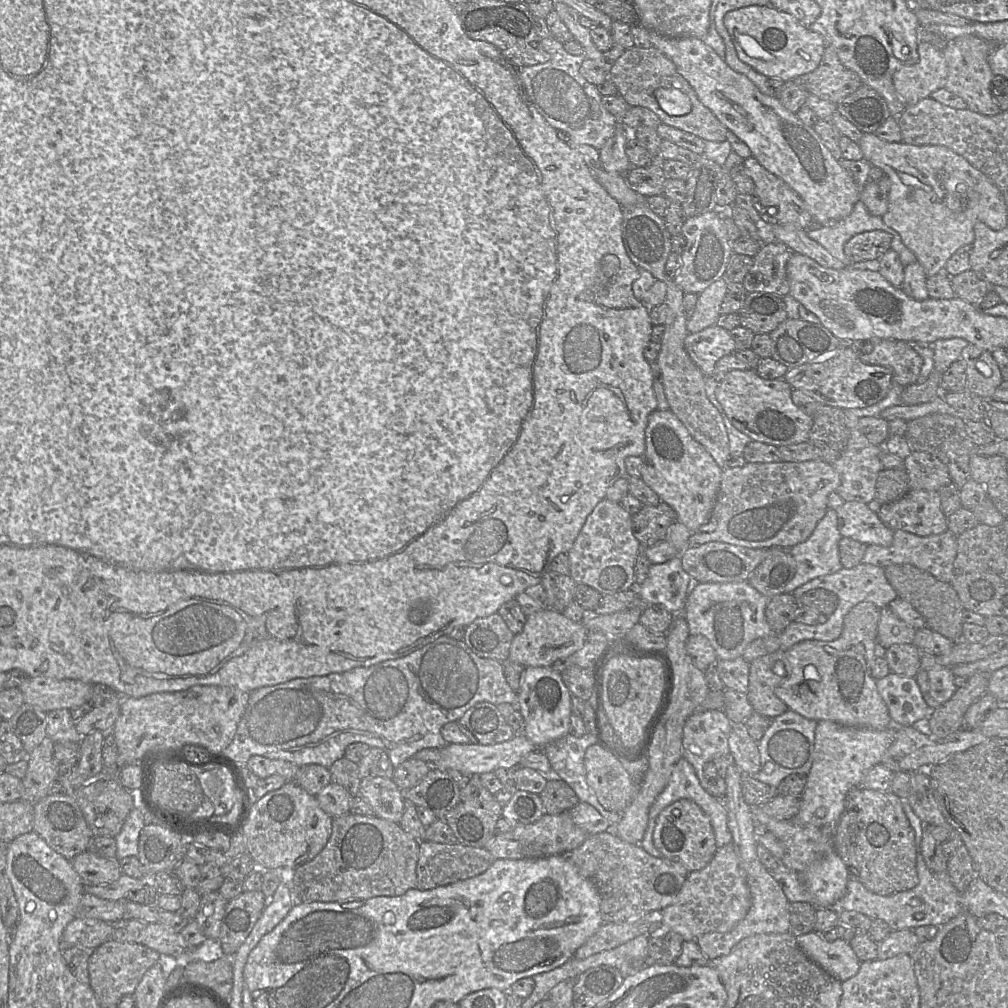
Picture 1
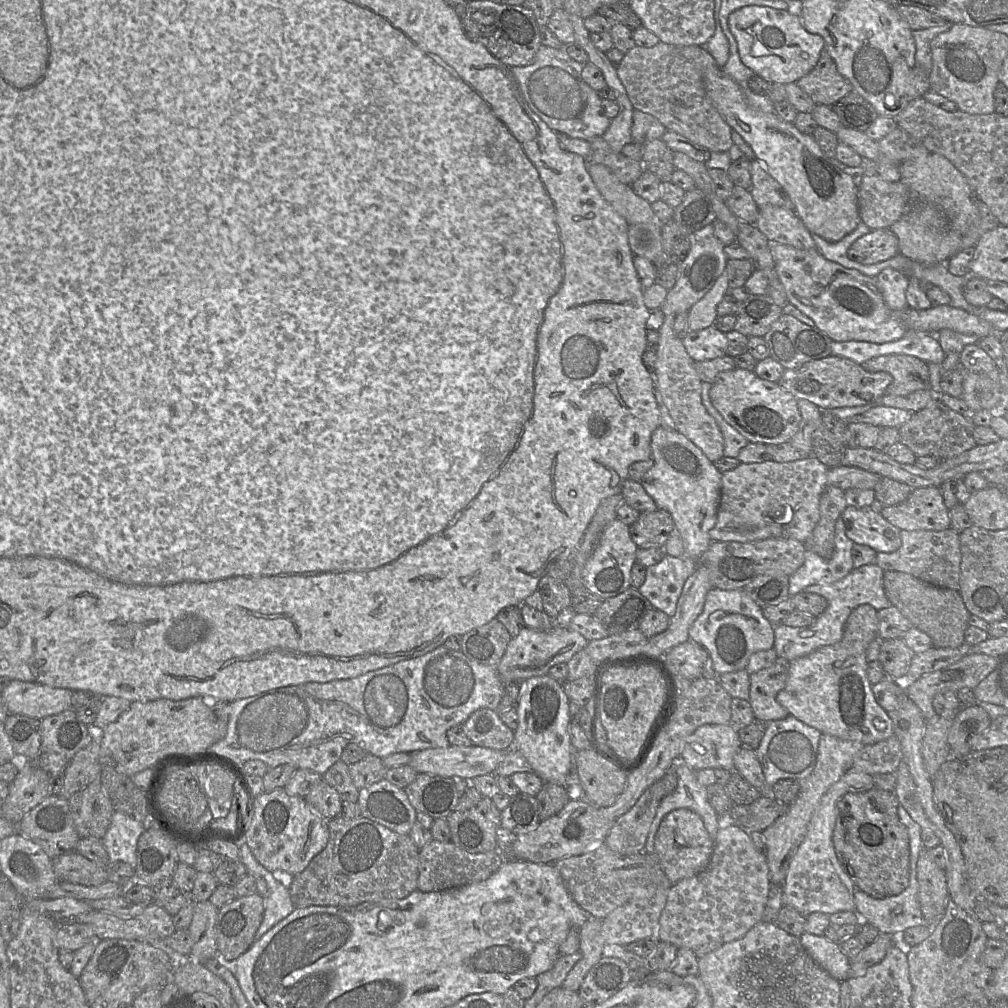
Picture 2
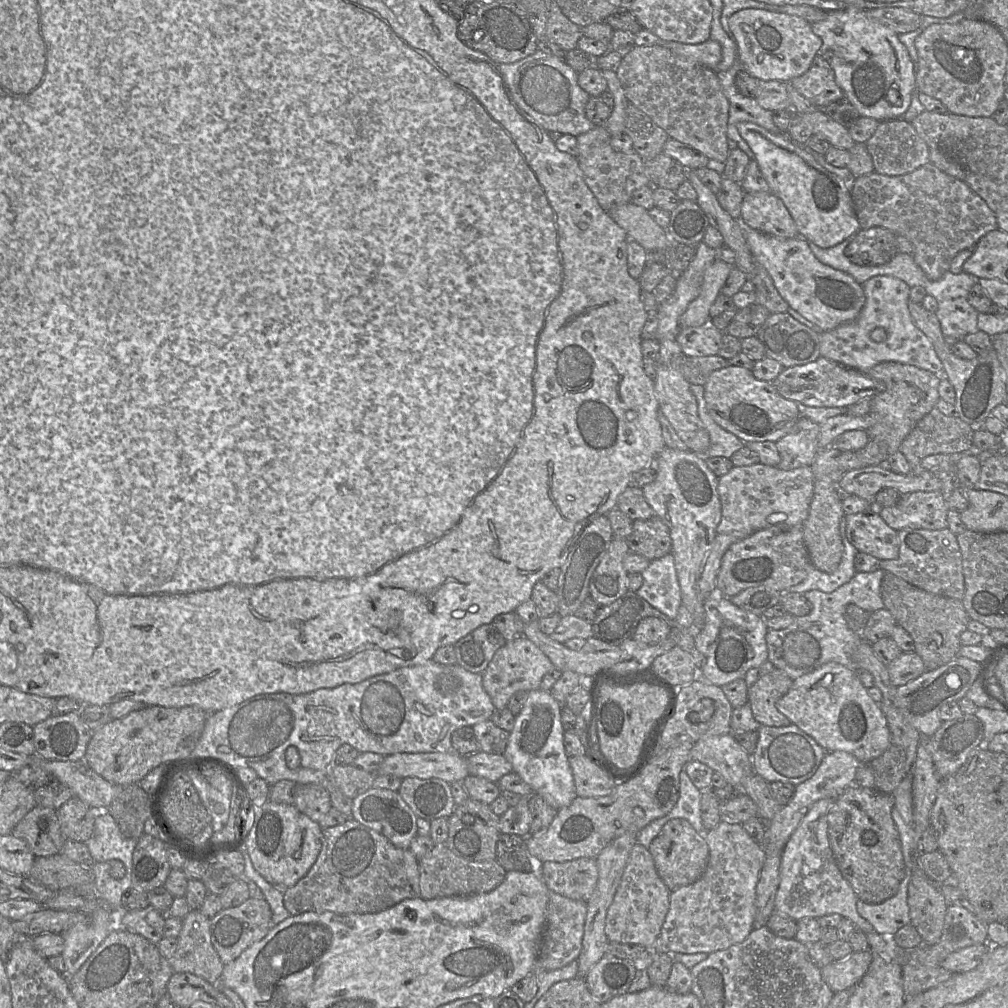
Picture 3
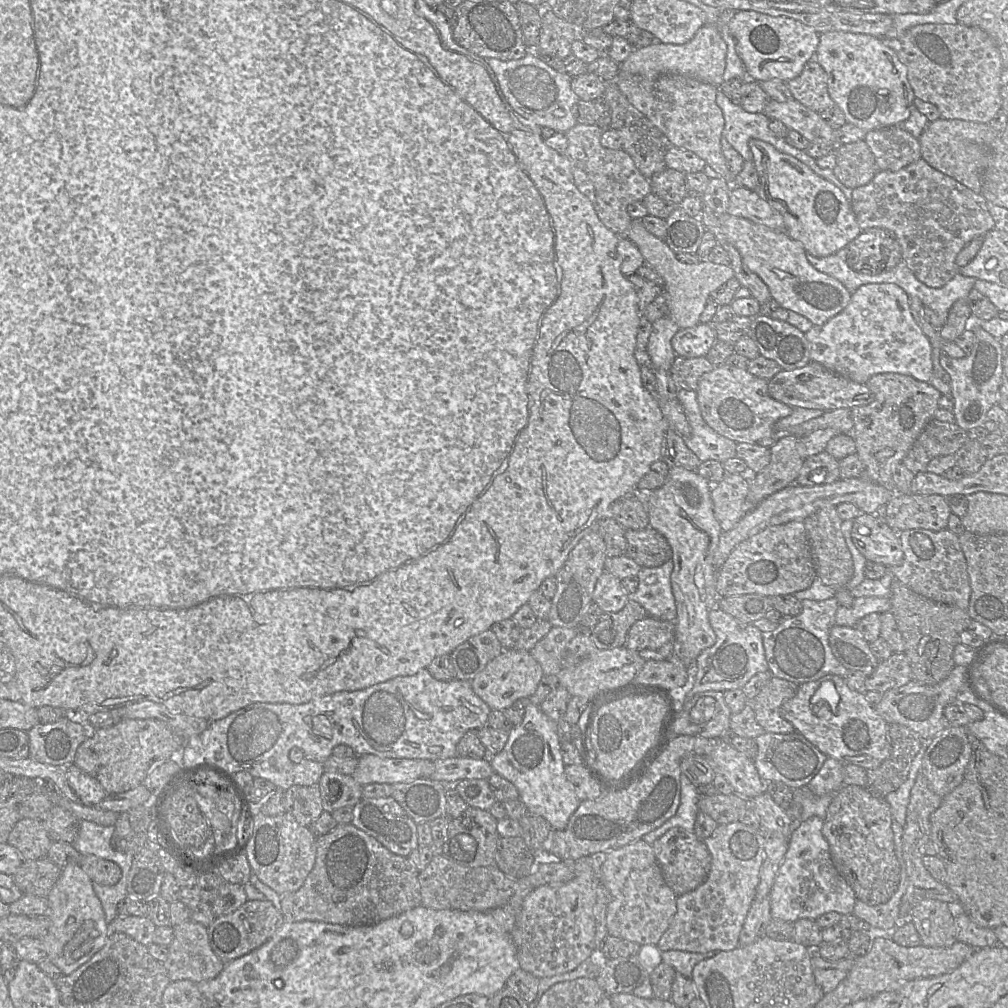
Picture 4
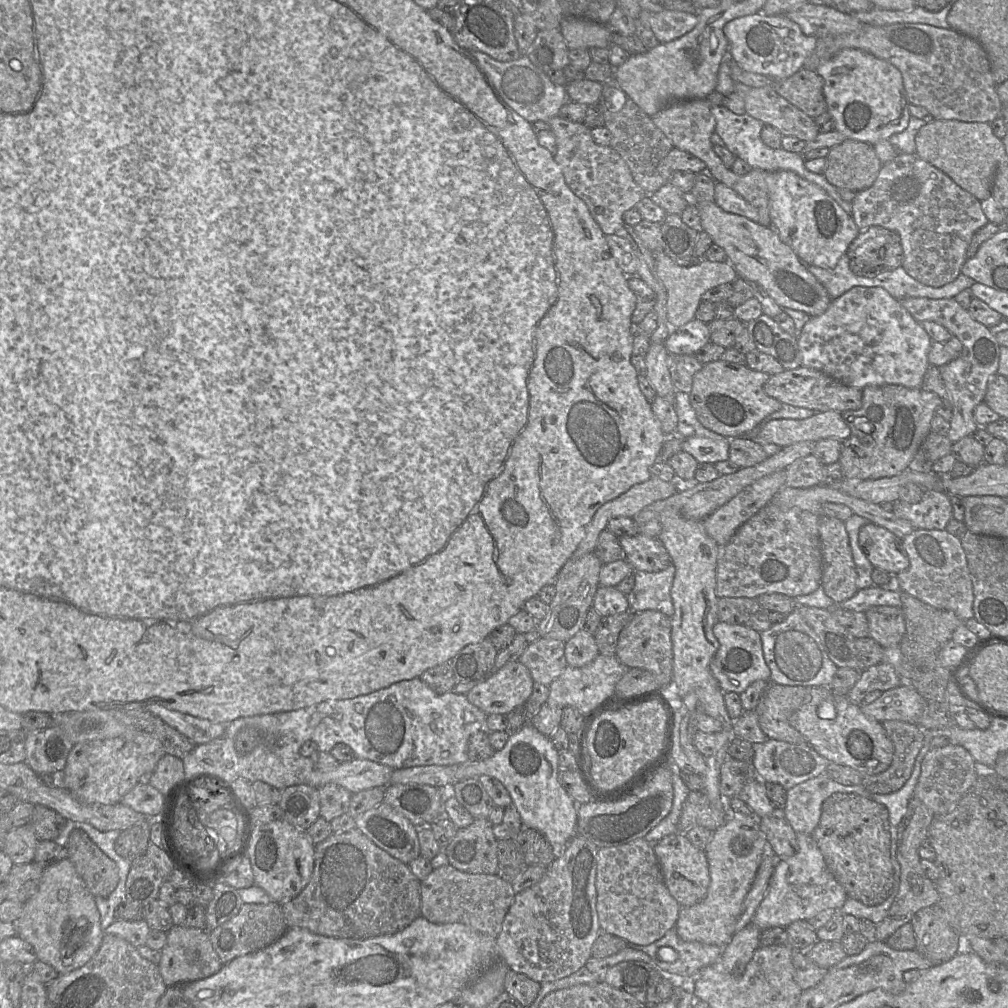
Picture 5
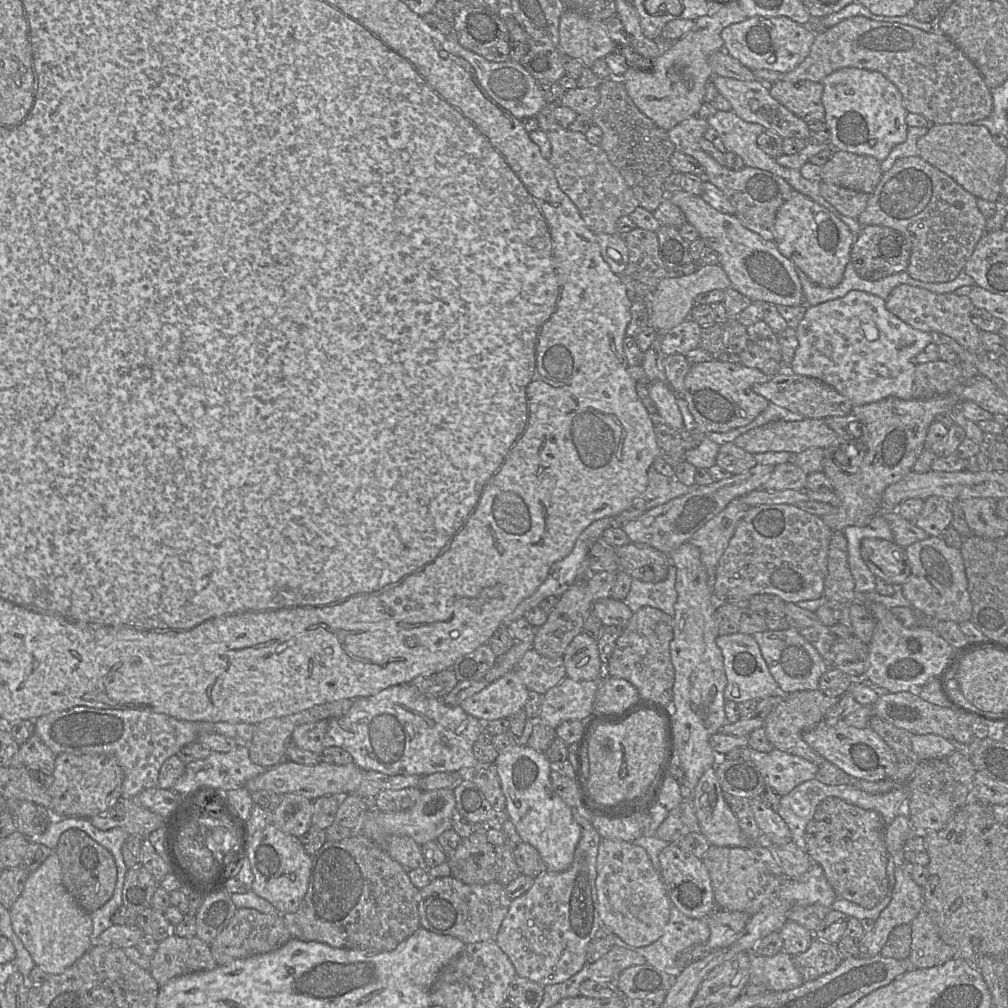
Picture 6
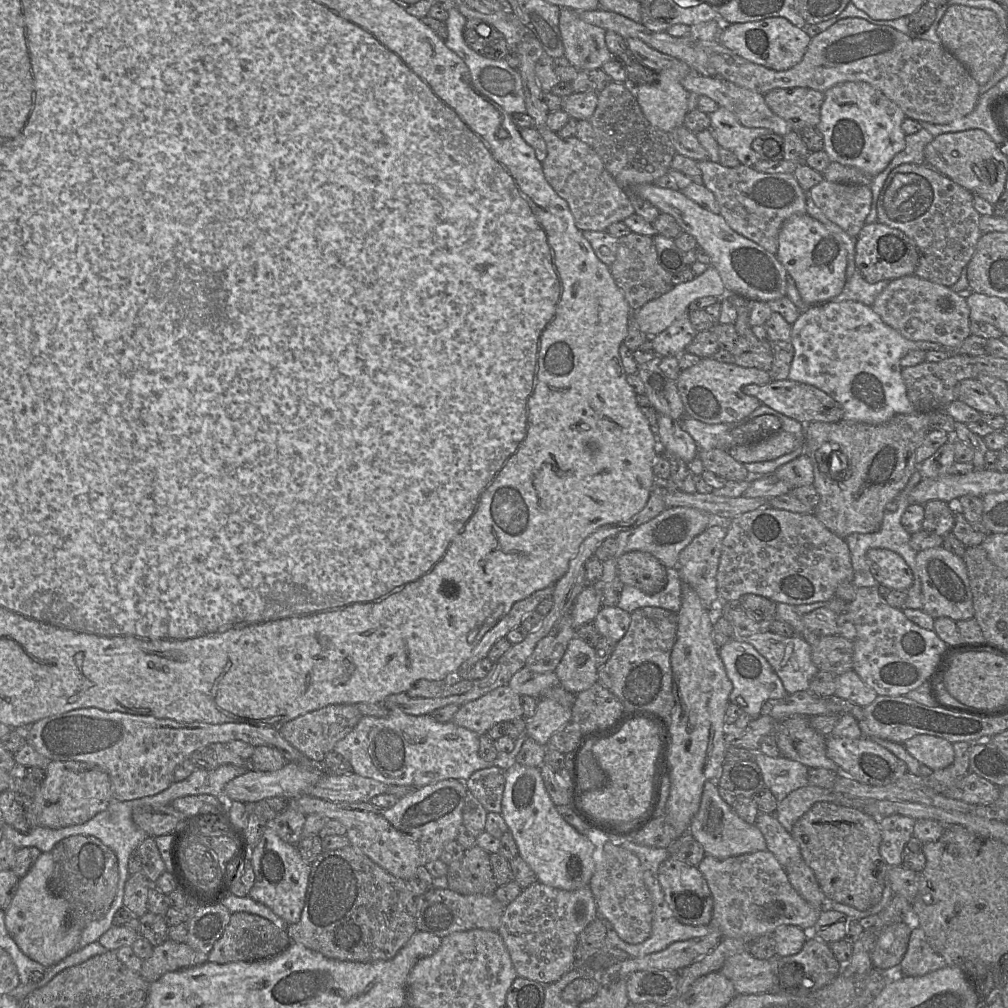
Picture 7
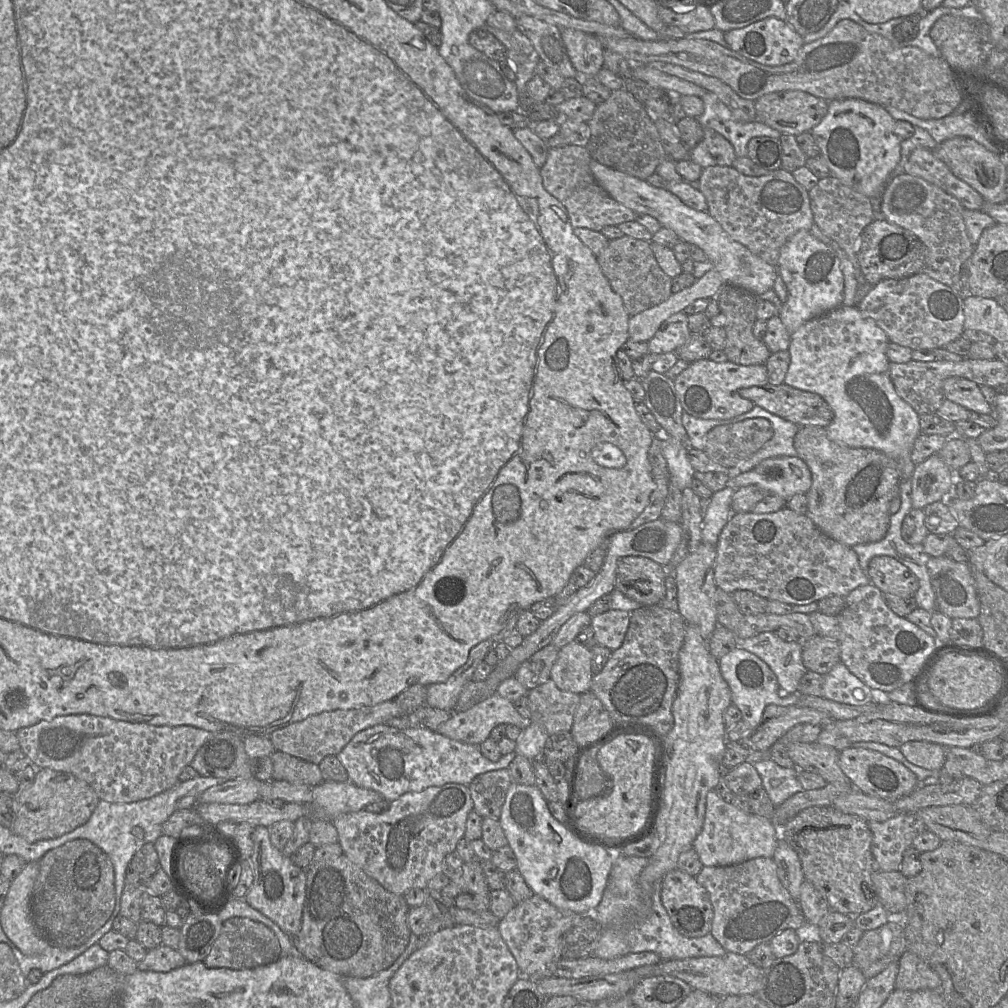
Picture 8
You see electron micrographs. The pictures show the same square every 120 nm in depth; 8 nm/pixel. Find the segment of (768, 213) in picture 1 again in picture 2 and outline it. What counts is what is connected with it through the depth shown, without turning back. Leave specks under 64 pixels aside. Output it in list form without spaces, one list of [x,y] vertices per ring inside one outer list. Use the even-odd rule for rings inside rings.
[[[757,159],[751,160],[750,174],[752,185],[750,193],[758,208],[774,205],[794,210],[794,205],[781,185],[770,176],[763,164]]]

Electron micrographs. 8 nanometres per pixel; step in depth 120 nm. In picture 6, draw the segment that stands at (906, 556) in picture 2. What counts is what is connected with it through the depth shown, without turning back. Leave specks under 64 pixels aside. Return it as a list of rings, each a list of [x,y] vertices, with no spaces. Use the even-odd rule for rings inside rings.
[[[928,536],[905,548],[910,575],[901,585],[911,607],[933,621],[960,623],[971,619],[972,604],[960,549],[948,546],[940,536]]]

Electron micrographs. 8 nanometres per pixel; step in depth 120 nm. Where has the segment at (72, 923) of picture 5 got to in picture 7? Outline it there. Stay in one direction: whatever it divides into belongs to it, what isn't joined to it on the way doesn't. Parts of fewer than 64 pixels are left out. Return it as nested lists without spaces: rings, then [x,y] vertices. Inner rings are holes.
[[[51,851],[41,852],[26,875],[20,878],[17,891],[5,911],[6,928],[19,949],[46,968],[56,965],[77,951],[83,931],[69,922],[67,902],[49,890],[48,883],[53,871]]]

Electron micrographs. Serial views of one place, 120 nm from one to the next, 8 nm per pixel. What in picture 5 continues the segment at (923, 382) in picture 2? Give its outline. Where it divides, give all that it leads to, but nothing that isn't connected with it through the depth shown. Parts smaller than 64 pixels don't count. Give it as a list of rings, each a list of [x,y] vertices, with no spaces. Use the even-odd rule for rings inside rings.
[[[898,384],[868,385],[862,389],[862,405],[857,410],[848,410],[842,417],[850,425],[850,435],[841,441],[838,462],[844,479],[879,479],[894,476],[907,469],[918,447],[930,430],[936,409],[943,404],[942,398],[925,388],[908,388]]]

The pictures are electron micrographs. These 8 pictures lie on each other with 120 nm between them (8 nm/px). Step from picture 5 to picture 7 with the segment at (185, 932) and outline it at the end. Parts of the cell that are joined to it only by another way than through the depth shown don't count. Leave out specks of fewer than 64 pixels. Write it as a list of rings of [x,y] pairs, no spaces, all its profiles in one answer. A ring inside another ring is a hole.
[[[167,939],[154,947],[150,957],[143,960],[141,976],[152,983],[168,972],[201,965],[208,961],[208,955],[197,953],[187,943]]]

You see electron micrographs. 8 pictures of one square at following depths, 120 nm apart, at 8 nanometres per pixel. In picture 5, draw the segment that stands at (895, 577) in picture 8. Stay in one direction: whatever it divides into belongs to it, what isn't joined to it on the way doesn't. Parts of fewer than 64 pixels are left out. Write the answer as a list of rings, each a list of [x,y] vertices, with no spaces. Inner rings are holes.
[[[868,522],[860,528],[858,544],[873,568],[896,575],[909,566],[901,539],[877,524]]]

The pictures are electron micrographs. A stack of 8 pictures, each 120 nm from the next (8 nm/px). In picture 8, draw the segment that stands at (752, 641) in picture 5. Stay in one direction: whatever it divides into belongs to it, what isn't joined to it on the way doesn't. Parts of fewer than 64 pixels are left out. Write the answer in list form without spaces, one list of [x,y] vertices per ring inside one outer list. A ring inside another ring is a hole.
[[[736,647],[719,660],[719,668],[723,679],[731,691],[731,701],[742,714],[742,721],[748,729],[757,727],[762,721],[765,708],[768,705],[781,707],[796,706],[799,694],[789,694],[783,691],[770,667],[756,655]]]

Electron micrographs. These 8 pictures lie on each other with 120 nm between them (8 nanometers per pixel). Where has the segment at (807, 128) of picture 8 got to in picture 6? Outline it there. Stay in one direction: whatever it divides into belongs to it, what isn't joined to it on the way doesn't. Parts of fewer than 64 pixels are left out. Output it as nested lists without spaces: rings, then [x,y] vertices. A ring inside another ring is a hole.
[[[810,80],[777,81],[767,85],[770,95],[806,123],[825,119],[823,83]]]

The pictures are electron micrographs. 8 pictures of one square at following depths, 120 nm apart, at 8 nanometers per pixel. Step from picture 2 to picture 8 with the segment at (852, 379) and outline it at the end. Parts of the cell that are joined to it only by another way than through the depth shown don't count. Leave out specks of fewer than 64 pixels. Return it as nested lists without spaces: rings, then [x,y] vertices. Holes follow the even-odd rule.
[[[785,383],[744,388],[739,390],[739,394],[756,406],[799,427],[826,428],[834,417],[831,407],[821,396]]]

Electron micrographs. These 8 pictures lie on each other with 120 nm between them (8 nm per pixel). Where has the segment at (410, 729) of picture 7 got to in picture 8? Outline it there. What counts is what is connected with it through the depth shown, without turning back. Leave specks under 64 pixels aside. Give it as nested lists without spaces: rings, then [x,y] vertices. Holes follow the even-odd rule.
[[[379,724],[358,732],[336,757],[346,769],[350,782],[357,787],[374,790],[392,803],[407,792],[420,792],[433,786],[443,786],[447,783],[469,786],[472,780],[480,774],[508,769],[516,753],[513,751],[501,756],[498,761],[492,762],[482,755],[478,745],[450,739],[424,726],[396,728]]]

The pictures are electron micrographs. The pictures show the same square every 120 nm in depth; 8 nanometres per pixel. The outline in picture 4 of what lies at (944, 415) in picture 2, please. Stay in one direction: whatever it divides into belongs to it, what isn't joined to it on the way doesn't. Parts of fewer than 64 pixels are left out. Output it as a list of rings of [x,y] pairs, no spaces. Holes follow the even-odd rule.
[[[932,418],[920,431],[901,462],[913,474],[924,472],[931,459],[954,455],[968,439],[968,432],[955,421],[943,422]]]

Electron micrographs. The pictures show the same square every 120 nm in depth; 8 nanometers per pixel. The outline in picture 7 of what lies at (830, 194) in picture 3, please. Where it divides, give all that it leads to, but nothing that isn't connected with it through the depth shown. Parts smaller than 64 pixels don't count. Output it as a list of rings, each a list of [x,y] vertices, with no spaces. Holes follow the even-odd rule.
[[[807,213],[794,215],[784,222],[779,232],[777,258],[795,281],[803,302],[815,305],[838,296],[846,284],[847,255],[838,235]]]

